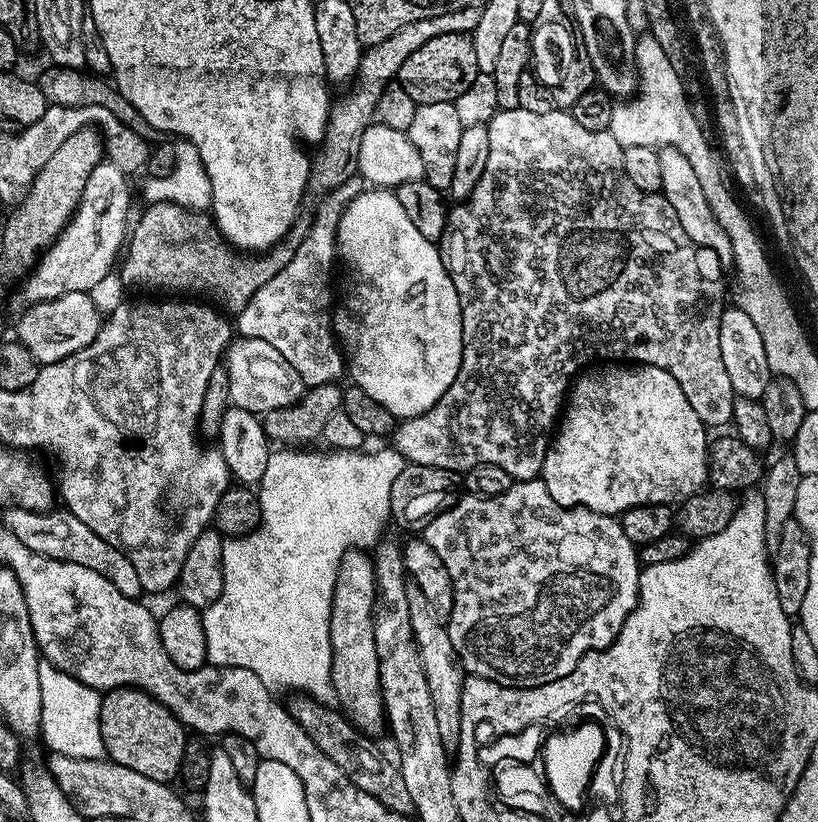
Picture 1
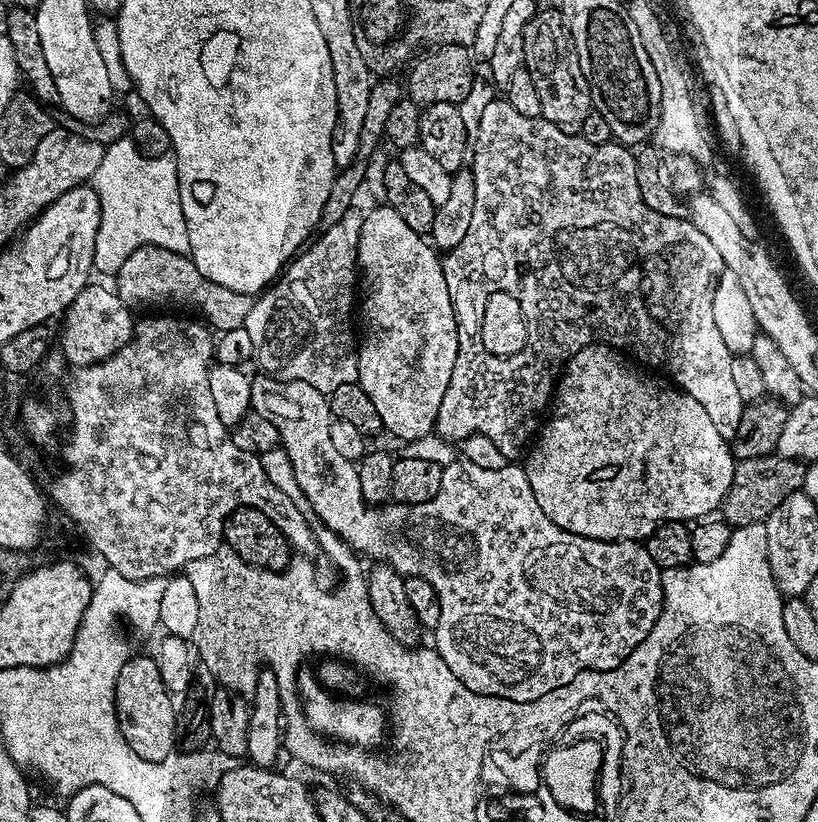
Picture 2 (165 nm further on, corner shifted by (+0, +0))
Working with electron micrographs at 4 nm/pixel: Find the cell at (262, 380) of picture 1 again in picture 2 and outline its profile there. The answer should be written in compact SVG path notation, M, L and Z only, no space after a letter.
M256 374L252 376L252 407L251 411L258 413L262 418L274 422L282 441L285 452L292 456L292 469L299 495L308 499L312 507L311 515L321 520L328 527L327 531L333 536L339 536L353 552L361 557L369 556L372 562L387 564L389 568L400 573L401 576L421 576L434 586L434 594L438 594L438 602L442 606L440 624L434 629L434 647L440 657L454 670L454 678L458 678L467 688L483 696L497 696L521 704L548 696L558 690L563 684L577 679L581 674L609 672L620 665L635 648L650 634L654 622L660 617L660 608L664 604L664 591L660 585L662 569L650 558L644 549L643 543L635 540L595 540L567 532L559 528L546 514L542 514L542 506L538 506L538 498L534 498L534 490L530 490L530 482L526 478L523 467L519 463L510 462L502 466L502 470L485 470L482 466L474 466L474 462L457 458L450 464L443 465L442 482L434 494L421 504L397 504L389 502L383 506L369 506L362 498L362 490L356 473L357 465L351 460L342 458L334 450L330 439L330 426L333 422L332 411L328 409L328 396L314 390L301 380L282 380L271 374Z

